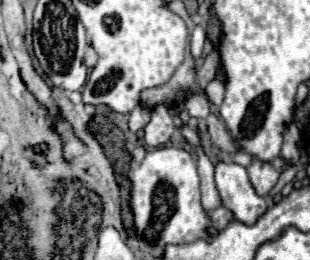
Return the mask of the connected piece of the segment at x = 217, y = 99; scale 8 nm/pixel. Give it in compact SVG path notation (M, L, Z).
M212 80L212 82L206 86L206 94L208 94L208 98L210 98L216 106L220 106L222 100L224 100L224 84L218 82L218 80Z

